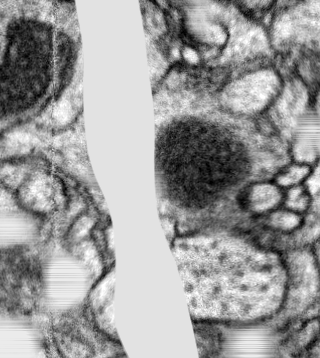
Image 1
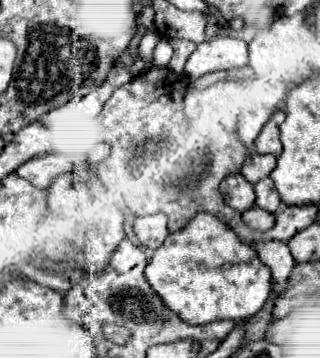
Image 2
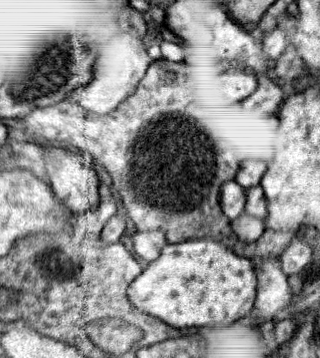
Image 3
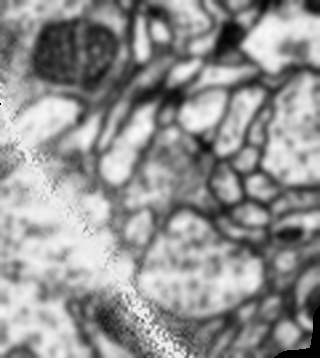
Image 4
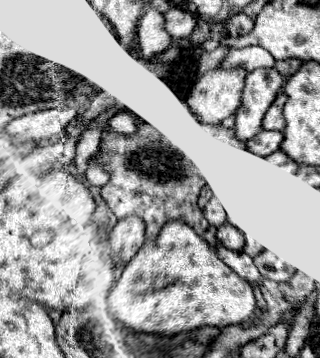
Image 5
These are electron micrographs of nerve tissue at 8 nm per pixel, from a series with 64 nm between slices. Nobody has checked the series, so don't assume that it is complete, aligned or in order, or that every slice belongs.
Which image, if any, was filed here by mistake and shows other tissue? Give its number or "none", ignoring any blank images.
none

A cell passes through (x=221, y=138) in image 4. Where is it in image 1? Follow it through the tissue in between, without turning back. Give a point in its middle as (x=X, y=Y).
(x=290, y=113)

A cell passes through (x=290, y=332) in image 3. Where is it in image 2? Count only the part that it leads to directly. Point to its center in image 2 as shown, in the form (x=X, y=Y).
(x=279, y=333)

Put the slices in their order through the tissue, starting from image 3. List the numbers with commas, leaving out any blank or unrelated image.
3, 1, 2, 5, 4

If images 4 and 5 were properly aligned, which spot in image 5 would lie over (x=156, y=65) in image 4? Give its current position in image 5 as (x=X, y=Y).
(x=168, y=53)

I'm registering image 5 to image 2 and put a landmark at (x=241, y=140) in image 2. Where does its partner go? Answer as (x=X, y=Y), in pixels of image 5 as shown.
(x=245, y=126)

